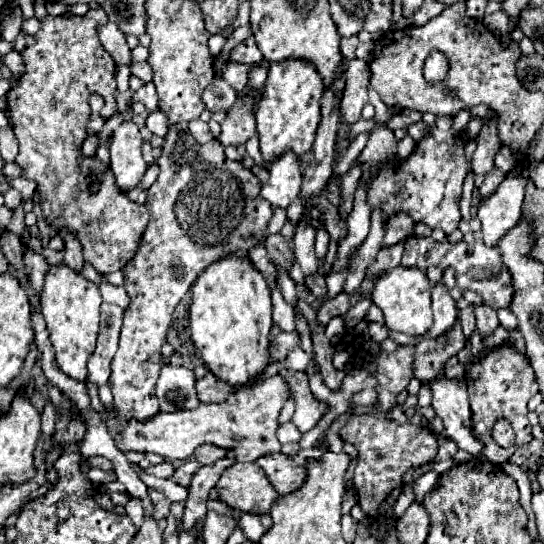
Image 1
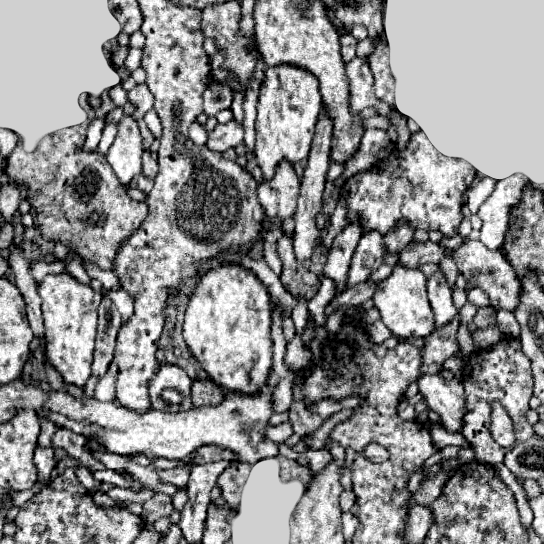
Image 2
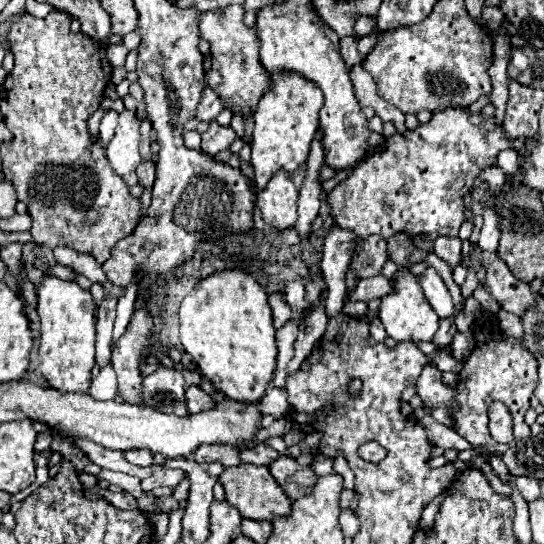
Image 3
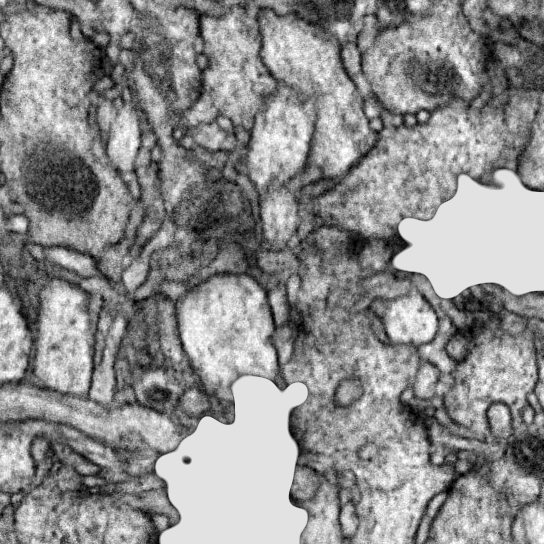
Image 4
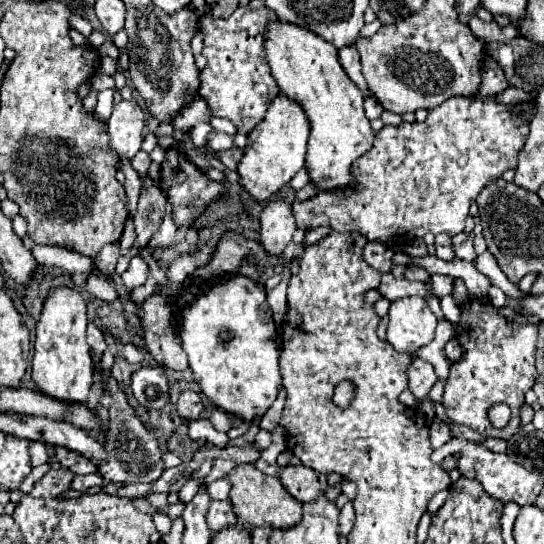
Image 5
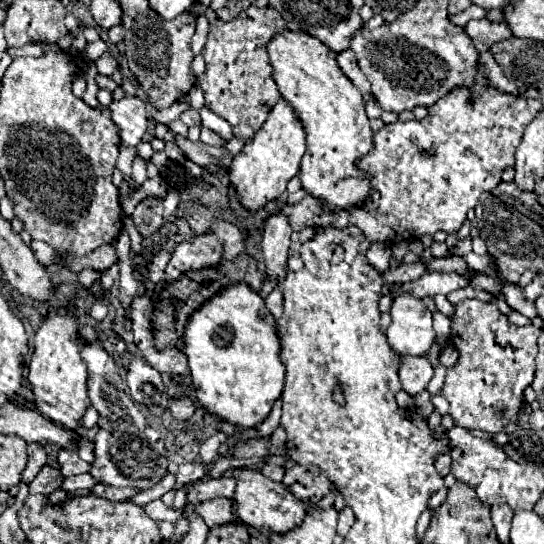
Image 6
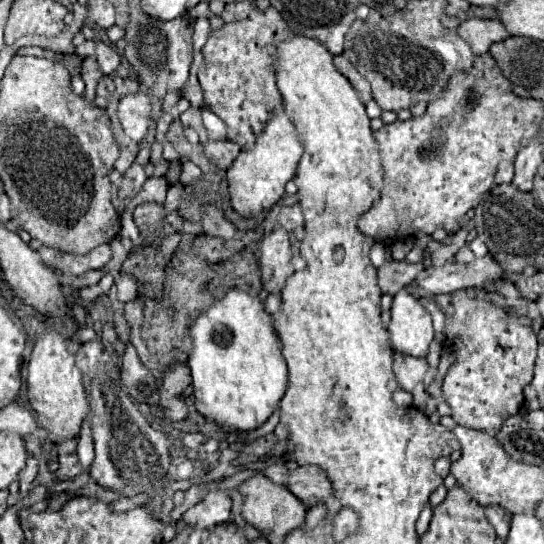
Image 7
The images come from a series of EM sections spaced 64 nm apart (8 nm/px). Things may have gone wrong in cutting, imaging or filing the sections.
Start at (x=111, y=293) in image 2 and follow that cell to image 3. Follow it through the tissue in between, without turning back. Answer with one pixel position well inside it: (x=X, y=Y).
(x=126, y=300)

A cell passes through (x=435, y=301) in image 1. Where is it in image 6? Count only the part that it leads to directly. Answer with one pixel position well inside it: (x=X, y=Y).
(x=405, y=272)

